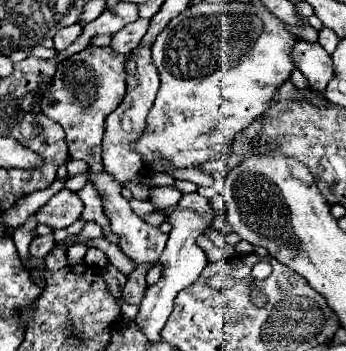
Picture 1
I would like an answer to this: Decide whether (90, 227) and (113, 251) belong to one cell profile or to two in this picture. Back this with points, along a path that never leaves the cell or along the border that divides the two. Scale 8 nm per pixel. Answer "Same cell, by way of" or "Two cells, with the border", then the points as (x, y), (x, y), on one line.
Two cells, with the border (76, 236), (77, 241), (85, 241), (86, 239), (88, 240), (104, 236)

